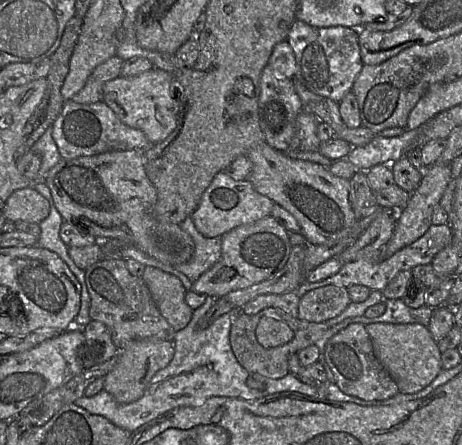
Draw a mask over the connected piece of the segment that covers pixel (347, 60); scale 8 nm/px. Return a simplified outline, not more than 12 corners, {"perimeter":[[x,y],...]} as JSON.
{"perimeter":[[295,19],[294,81],[340,103],[363,62],[358,29]]}

